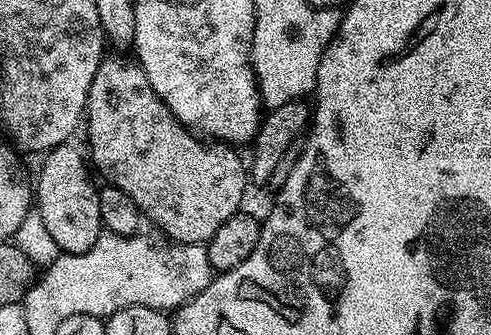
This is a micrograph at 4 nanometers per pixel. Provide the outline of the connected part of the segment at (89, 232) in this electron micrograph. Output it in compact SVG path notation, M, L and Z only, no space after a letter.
M71 143L45 153L43 164L34 184L36 210L44 219L44 226L51 234L61 253L86 253L94 246L99 234L103 231L100 214L99 189L94 186L84 164L85 157L72 147Z

